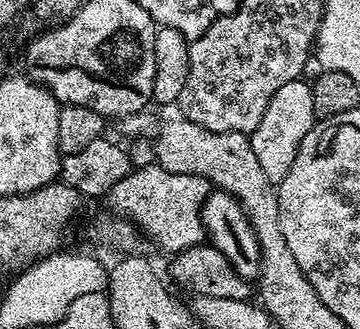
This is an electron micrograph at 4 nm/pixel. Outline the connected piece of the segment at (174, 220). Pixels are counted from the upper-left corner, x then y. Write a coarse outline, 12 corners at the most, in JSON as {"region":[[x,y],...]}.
{"region":[[153,162],[112,185],[109,210],[173,257],[207,242],[212,184]]}

